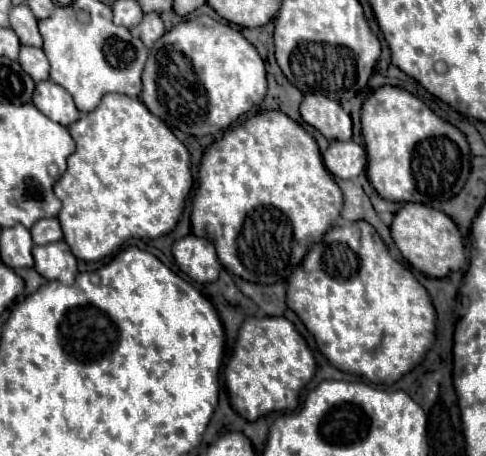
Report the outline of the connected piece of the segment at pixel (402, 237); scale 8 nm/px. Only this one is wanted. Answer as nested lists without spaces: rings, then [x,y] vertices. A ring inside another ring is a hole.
[[[405,204],[393,218],[391,224],[391,236],[395,246],[399,248],[401,256],[419,272],[423,272],[425,276],[431,278],[445,278],[451,272],[459,270],[465,262],[465,246],[463,246],[463,238],[455,226],[455,222],[439,212],[433,210],[425,204]]]

